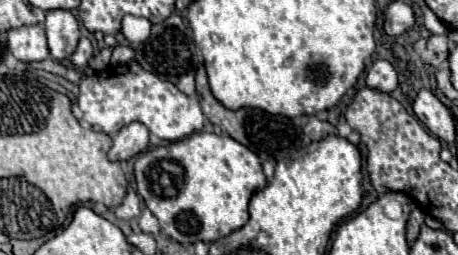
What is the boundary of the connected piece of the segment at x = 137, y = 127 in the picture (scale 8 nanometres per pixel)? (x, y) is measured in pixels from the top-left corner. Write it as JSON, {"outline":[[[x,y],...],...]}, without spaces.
{"outline":[[[134,122],[116,134],[108,158],[112,162],[122,162],[132,156],[138,156],[146,148],[148,148],[148,128],[140,122]]]}

